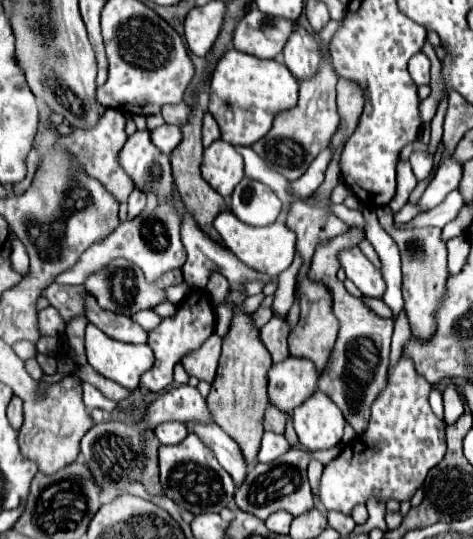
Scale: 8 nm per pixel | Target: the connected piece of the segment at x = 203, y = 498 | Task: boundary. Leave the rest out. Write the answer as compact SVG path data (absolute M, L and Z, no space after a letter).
M190 433L182 443L170 447L158 447L158 461L160 461L160 481L162 491L174 503L184 507L186 511L198 513L220 513L234 497L234 481L212 455L212 451L194 435Z

